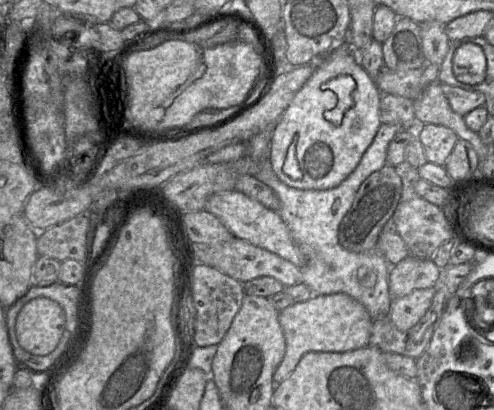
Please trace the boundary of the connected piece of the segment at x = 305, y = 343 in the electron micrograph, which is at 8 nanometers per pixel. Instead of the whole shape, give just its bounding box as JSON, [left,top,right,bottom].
[273,293,373,384]

